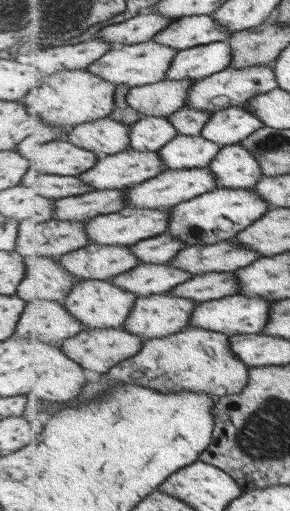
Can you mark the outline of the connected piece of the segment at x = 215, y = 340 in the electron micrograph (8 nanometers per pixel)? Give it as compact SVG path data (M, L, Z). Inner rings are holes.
M187 326L185 330L161 338L150 338L144 341L142 349L134 356L123 360L101 375L103 384L87 384L79 402L95 396L101 386L105 386L105 378L109 380L125 380L141 386L151 386L159 392L197 391L207 393L215 398L226 394L239 394L245 390L249 380L249 366L237 356L232 349L230 337L224 332L199 327Z

